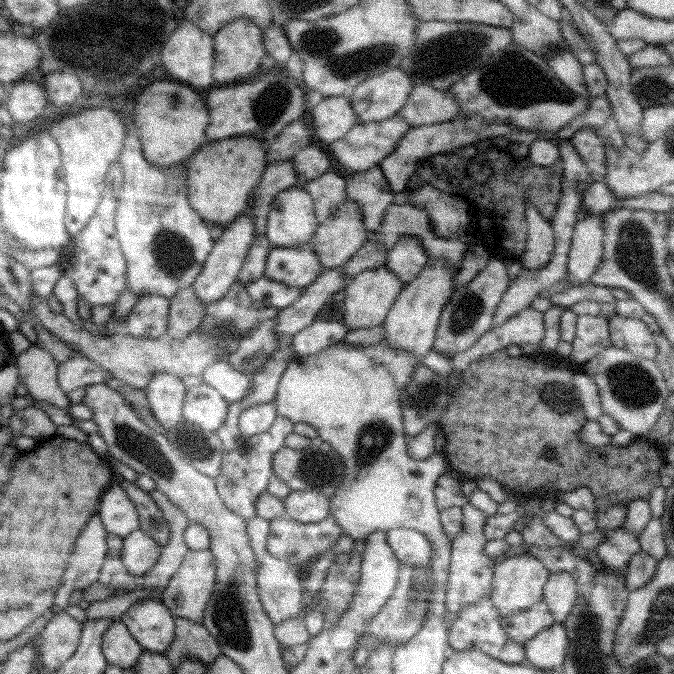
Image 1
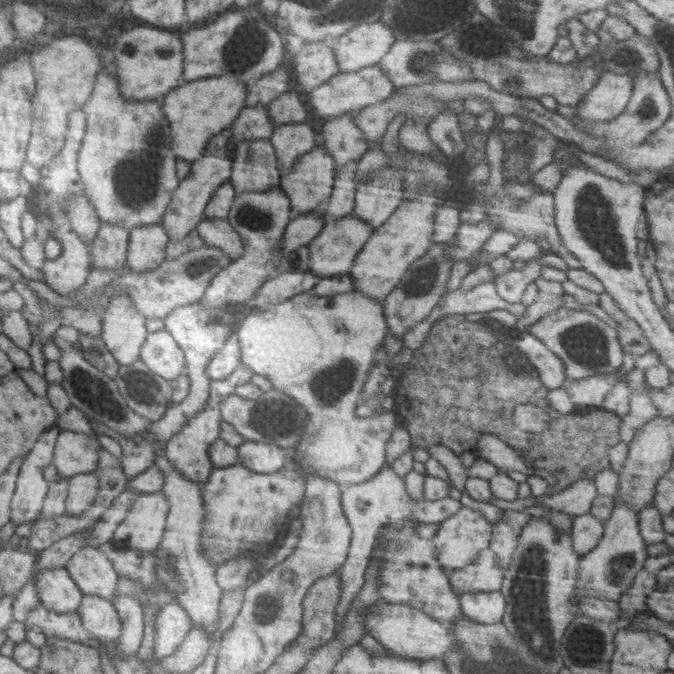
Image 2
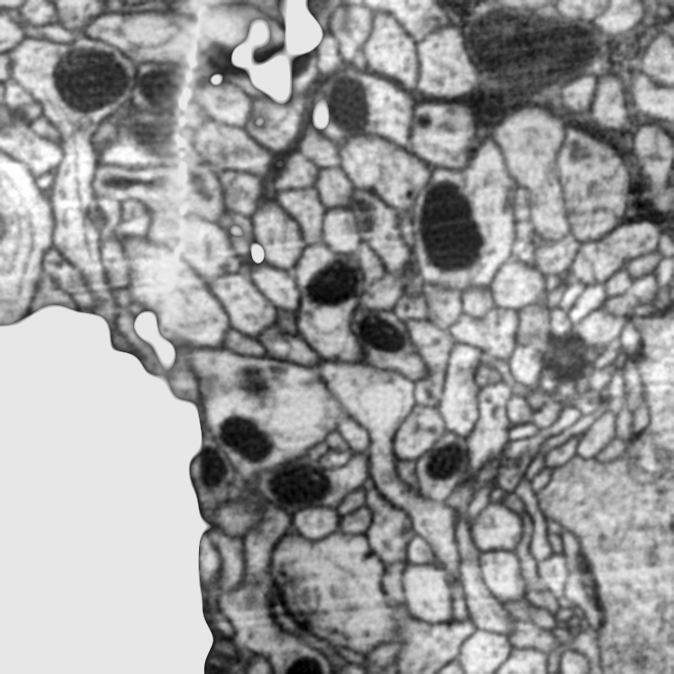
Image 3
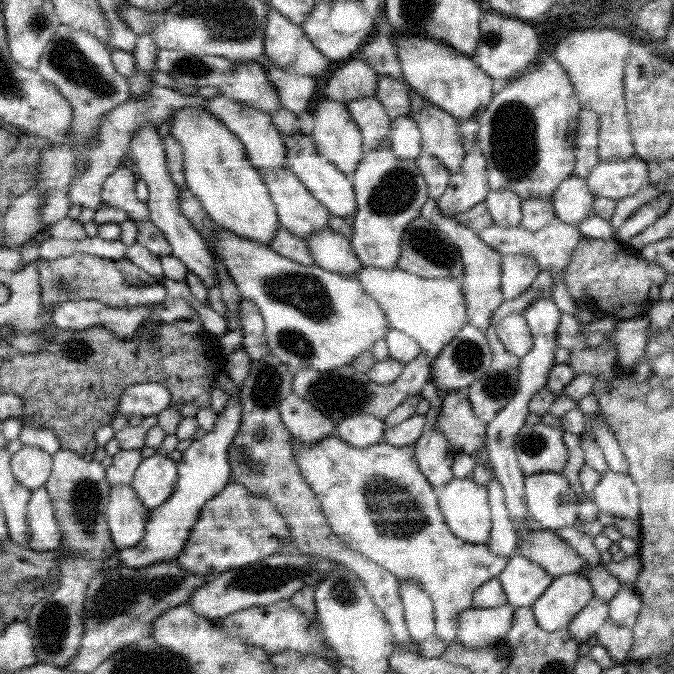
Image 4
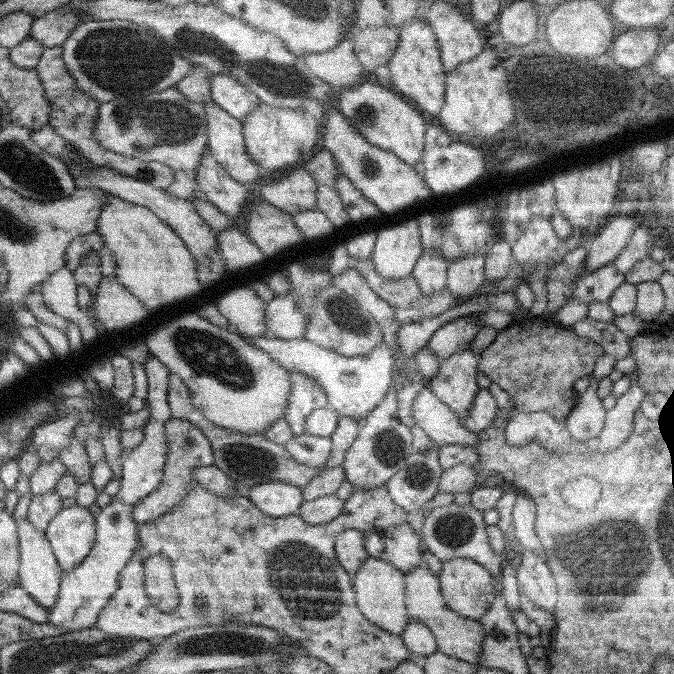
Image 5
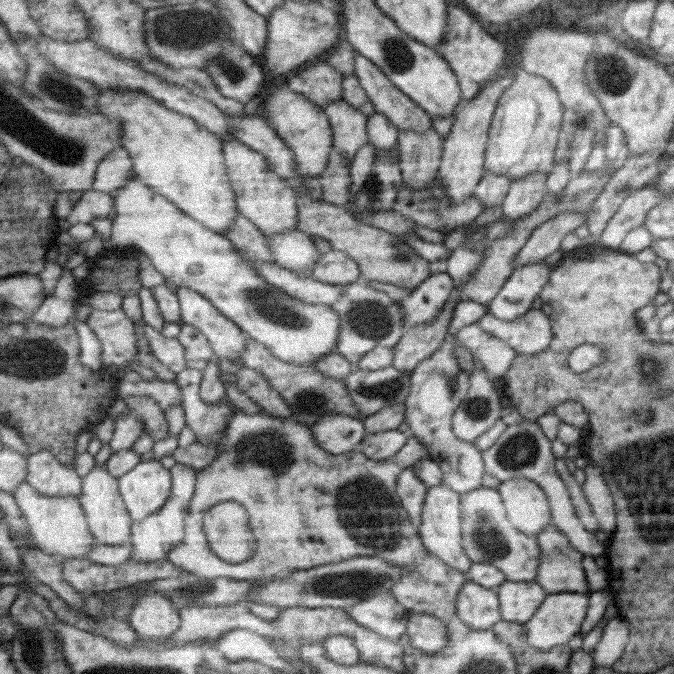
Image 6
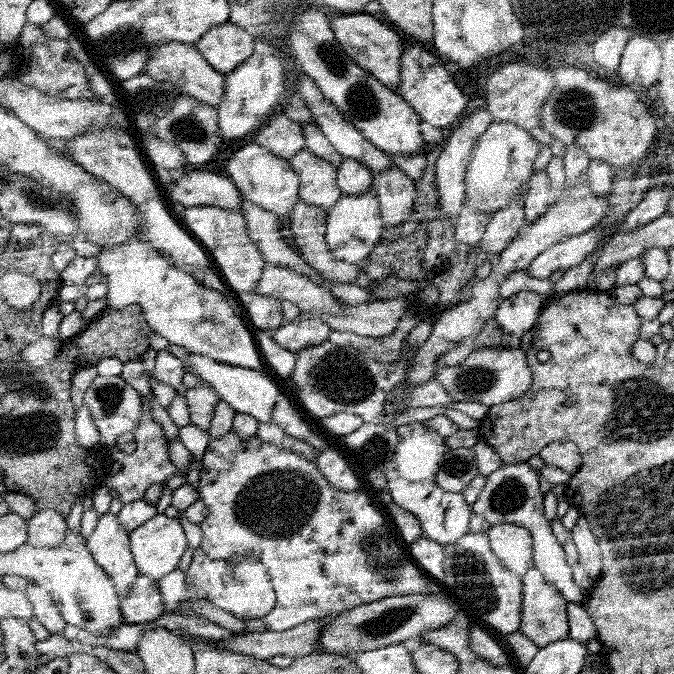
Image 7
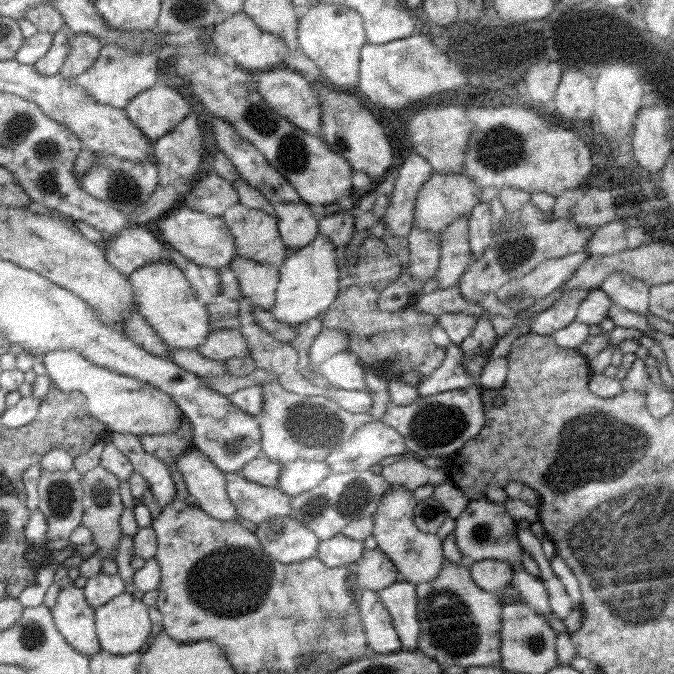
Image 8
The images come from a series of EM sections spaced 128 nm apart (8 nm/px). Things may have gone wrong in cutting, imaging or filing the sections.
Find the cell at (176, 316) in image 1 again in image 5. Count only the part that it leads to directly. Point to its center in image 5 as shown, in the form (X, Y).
(431, 272)

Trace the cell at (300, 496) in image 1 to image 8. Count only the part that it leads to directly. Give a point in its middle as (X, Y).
(288, 540)

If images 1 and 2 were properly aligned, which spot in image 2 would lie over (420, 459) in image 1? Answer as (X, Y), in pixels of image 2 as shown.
(369, 416)

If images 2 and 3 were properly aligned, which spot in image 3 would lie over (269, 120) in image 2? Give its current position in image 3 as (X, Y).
(331, 189)

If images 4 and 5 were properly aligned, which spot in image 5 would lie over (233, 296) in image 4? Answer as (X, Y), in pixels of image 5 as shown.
(152, 351)

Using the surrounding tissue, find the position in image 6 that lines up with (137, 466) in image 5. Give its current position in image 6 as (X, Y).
(208, 424)

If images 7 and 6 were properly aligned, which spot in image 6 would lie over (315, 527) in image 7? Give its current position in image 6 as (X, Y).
(298, 481)

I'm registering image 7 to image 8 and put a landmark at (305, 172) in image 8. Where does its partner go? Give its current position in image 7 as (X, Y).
(365, 114)

